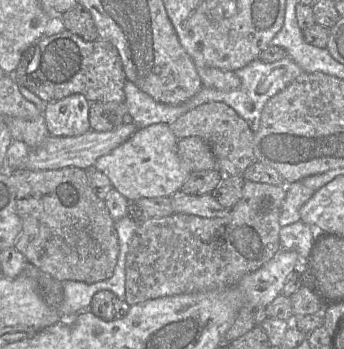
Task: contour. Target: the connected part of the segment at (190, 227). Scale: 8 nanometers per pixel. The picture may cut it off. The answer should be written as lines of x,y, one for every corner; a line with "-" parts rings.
245,181
242,198
232,208
231,212
225,217
204,218
190,214
173,213
172,215
160,218
147,218
142,223
138,224
138,227
129,243
125,263
125,272
126,272
125,301
130,306
132,306
154,298
194,292
222,291
234,286
244,275
260,269
263,265
265,265
272,258
274,258
277,255
277,253
281,250
279,236
281,226
279,224
279,216
281,212
281,206
285,197
286,197
285,185
279,186
266,183

